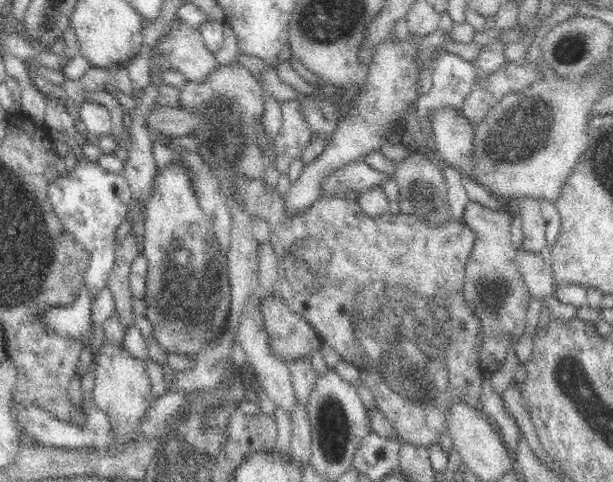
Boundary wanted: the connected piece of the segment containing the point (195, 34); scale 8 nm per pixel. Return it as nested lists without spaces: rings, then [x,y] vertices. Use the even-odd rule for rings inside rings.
[[[180,22],[180,26],[175,30],[166,41],[159,45],[161,54],[169,54],[171,58],[171,66],[173,69],[179,71],[186,79],[187,82],[197,83],[203,85],[209,81],[209,77],[221,69],[220,63],[216,59],[216,55],[207,50],[204,45],[201,32],[197,28],[191,27],[189,24]]]

